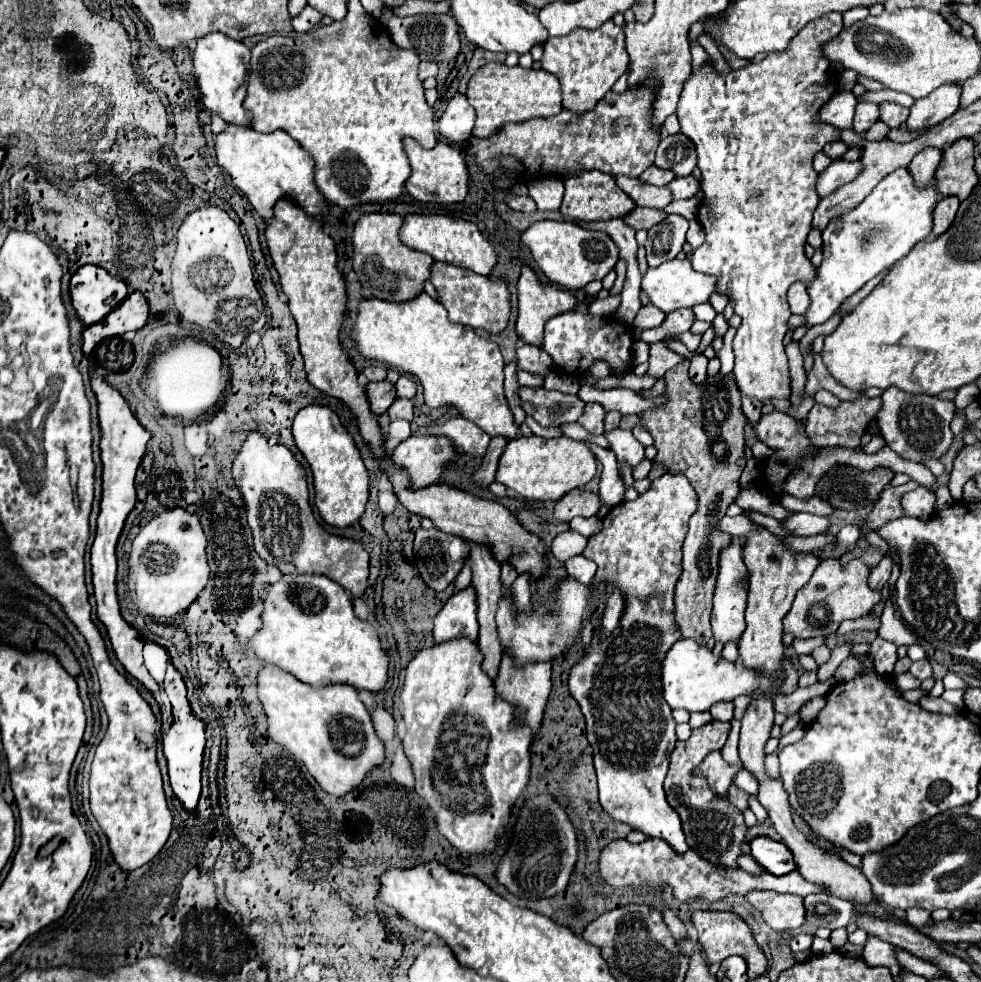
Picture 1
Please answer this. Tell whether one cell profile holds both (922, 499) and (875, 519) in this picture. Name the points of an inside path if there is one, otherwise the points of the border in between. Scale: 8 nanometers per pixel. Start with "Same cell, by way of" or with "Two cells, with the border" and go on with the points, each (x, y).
Two cells, with the border (905, 515), (902, 508), (900, 508), (900, 498), (902, 498), (902, 496), (905, 493), (911, 492), (912, 490), (917, 490), (920, 487)

